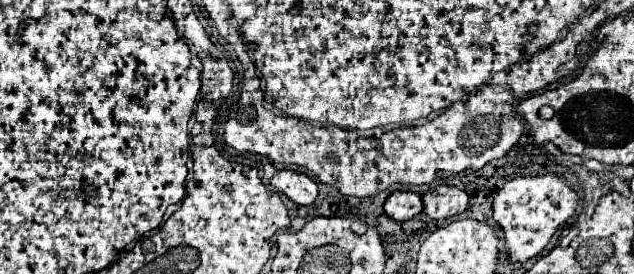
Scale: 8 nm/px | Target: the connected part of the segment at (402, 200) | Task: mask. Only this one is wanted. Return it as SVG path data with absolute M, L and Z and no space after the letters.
M397 190L385 200L383 210L389 218L393 218L397 222L405 222L405 220L411 220L413 216L417 216L423 210L423 202L421 202L419 194Z

